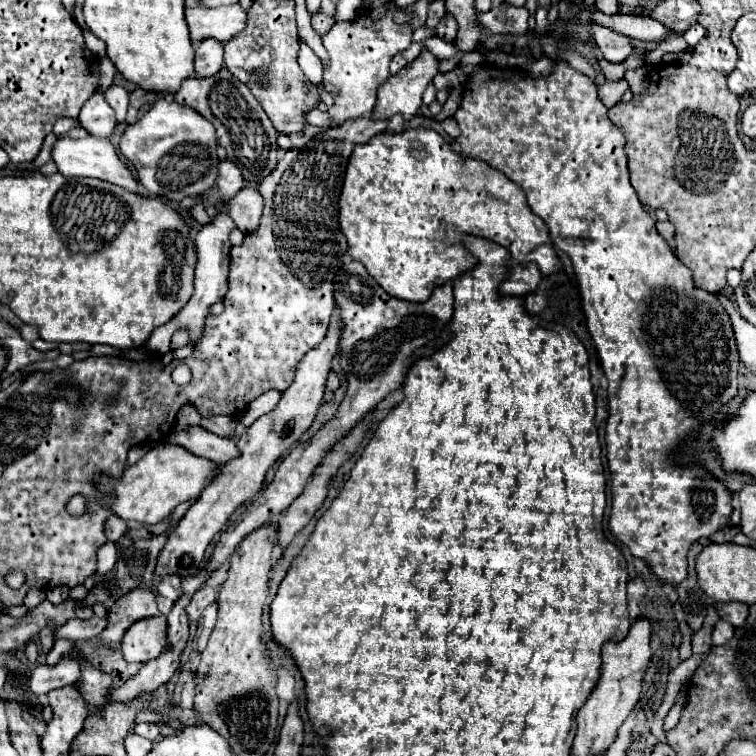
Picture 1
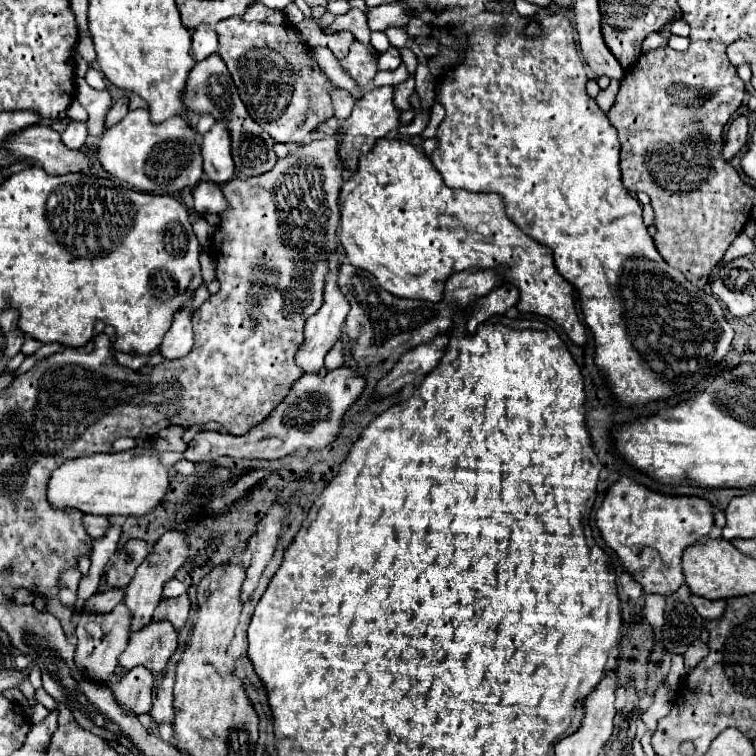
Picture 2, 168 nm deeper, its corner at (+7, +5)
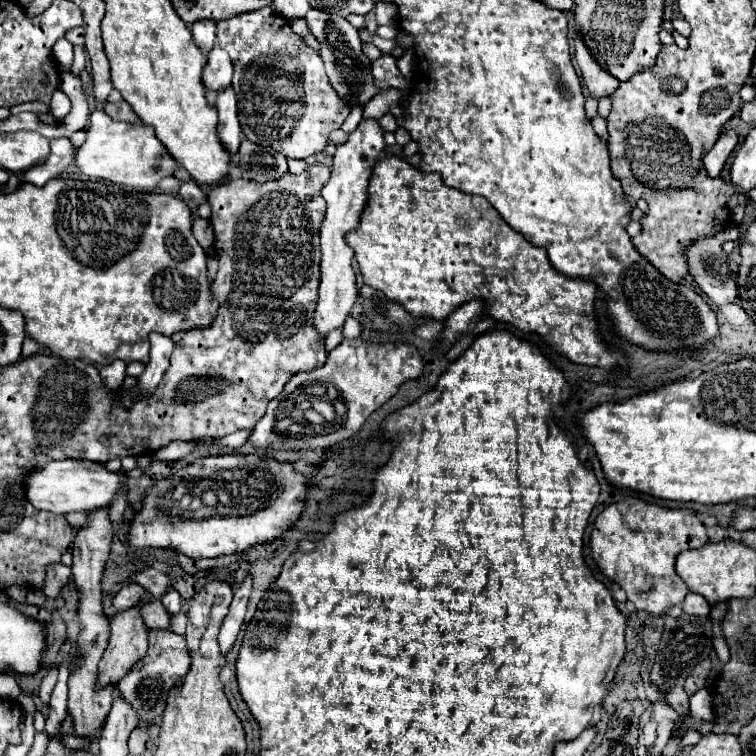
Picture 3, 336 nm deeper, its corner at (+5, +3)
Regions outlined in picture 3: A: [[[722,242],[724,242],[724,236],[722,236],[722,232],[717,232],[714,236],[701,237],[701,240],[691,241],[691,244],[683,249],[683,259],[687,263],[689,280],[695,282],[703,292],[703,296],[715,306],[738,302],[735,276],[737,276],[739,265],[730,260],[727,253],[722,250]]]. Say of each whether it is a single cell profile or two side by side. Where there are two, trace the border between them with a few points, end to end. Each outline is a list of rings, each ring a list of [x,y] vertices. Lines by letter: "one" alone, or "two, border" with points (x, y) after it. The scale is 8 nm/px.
A: one

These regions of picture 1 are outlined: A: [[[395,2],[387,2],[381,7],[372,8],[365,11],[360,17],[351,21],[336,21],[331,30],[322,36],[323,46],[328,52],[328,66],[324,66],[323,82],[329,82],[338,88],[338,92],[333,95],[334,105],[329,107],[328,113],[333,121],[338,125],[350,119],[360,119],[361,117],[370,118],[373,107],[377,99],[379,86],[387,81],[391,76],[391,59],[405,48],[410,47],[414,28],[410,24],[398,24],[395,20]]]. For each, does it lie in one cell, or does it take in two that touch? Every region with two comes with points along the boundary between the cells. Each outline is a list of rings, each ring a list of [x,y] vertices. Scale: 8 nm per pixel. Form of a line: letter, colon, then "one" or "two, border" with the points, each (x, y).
A: one

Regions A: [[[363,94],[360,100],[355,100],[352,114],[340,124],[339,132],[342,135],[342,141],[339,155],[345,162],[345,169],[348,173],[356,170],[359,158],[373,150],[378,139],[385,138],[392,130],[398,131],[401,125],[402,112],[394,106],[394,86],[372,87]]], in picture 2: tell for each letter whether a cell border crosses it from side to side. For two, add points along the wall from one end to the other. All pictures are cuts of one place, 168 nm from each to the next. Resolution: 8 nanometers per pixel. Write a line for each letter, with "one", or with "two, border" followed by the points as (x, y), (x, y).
A: one

